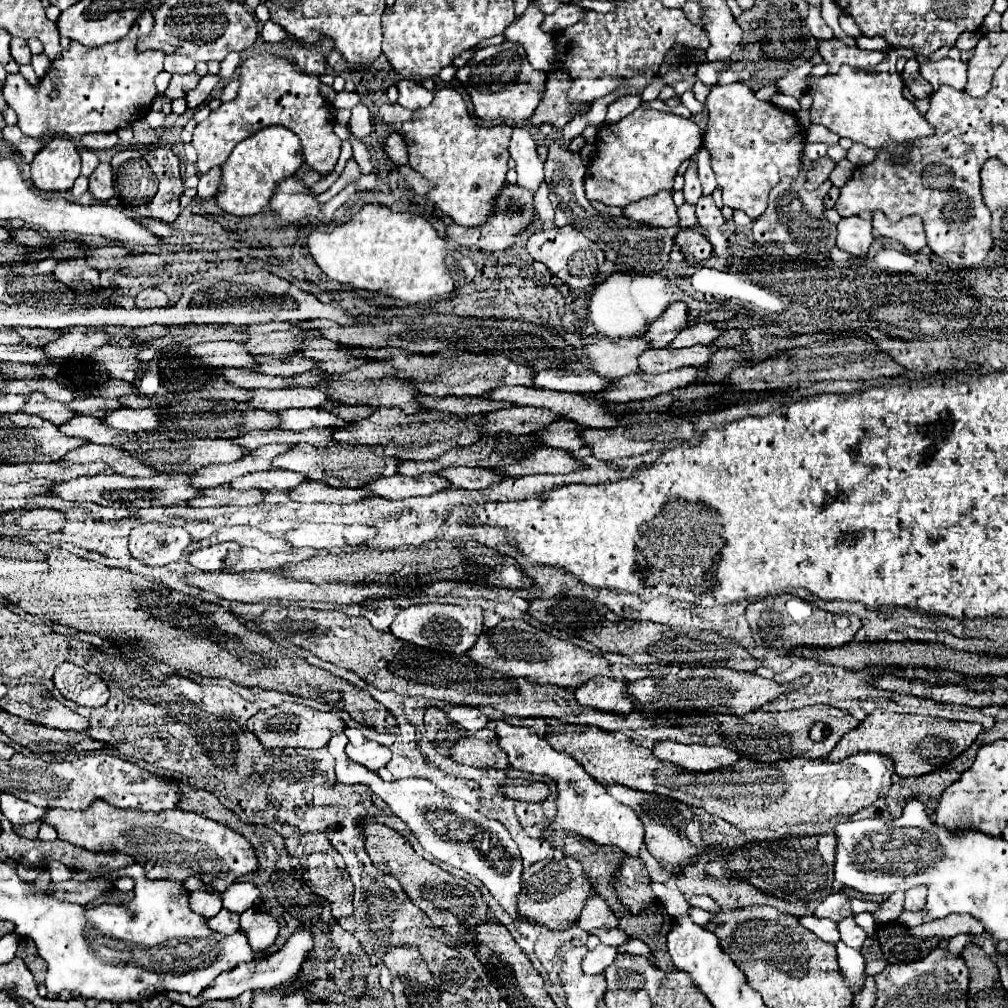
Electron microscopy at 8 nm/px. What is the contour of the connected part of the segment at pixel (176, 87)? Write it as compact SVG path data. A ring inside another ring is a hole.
M191 72L191 74L175 74L175 76L171 78L171 82L169 82L169 88L167 88L165 92L167 92L167 96L169 96L171 100L183 98L183 96L187 96L189 90L193 90L193 88L197 86L199 80L201 80L201 78L199 78L195 72Z

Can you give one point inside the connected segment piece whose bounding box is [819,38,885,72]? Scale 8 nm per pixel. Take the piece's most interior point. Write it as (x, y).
(833, 51)

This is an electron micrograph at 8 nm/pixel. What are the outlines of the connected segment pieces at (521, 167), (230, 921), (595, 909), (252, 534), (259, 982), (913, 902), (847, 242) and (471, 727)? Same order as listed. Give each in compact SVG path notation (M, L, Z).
M515 126L513 136L509 142L511 158L515 160L515 170L519 174L517 184L529 190L537 190L543 182L543 162L537 158L535 152L535 140L527 128Z
M221 908L217 916L207 918L207 926L221 934L233 934L235 930L239 930L239 914Z
M591 896L585 902L585 908L581 910L579 922L585 932L593 932L597 928L619 928L619 918L613 914L613 910L607 906L607 902L599 896Z
M231 526L231 528L223 528L215 534L217 542L227 542L227 540L233 540L233 542L239 542L241 546L253 546L261 552L273 552L269 548L269 534L257 530L257 528L251 528L251 526Z
M299 926L295 930L295 934L291 934L285 942L285 946L281 950L277 950L275 954L271 956L265 956L265 958L259 958L259 960L251 960L247 964L239 964L237 968L229 970L229 972L223 972L215 978L215 982L203 990L199 996L189 996L189 994L181 994L181 992L161 992L163 996L183 1004L183 1006L201 1006L203 1002L207 1000L215 1000L215 998L237 998L239 994L243 994L245 990L271 990L275 986L283 986L285 982L289 982L301 968L301 964L305 962L307 954L313 950L313 934L309 928L305 926Z
M915 886L905 892L905 910L921 910L925 906L927 886Z
M861 216L841 218L837 224L837 246L851 256L865 256L873 242L871 222Z
M453 706L447 712L447 716L451 722L461 724L469 732L477 732L489 724L489 718L485 716L485 712L481 708L471 708L471 706Z

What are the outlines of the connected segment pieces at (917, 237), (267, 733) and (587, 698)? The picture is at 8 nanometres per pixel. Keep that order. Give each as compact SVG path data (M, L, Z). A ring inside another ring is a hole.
M873 212L873 232L877 236L885 236L891 240L899 240L907 250L921 250L927 240L923 234L923 222L919 216L905 216L897 222L891 222L883 212Z
M283 702L247 720L247 730L253 732L265 748L321 748L329 742L329 732L339 732L343 728L345 724L337 712L319 712L295 702Z
M591 678L583 686L575 688L575 698L581 706L611 710L615 714L629 714L633 702L627 680L617 678Z

